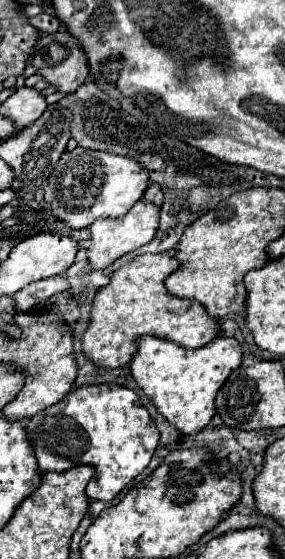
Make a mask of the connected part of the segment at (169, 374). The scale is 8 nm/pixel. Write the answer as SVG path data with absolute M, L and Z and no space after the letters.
M156 336L136 338L136 354L130 372L156 410L182 434L198 434L214 416L214 398L234 366L242 362L242 348L236 338L216 336L202 348L186 350Z

